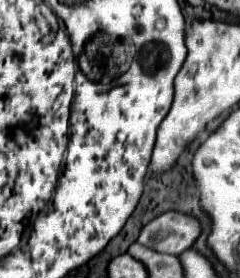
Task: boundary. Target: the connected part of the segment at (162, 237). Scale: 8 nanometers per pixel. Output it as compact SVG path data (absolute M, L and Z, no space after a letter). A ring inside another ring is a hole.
M166 211L146 223L138 235L138 241L158 253L180 255L200 235L200 223L184 213Z

